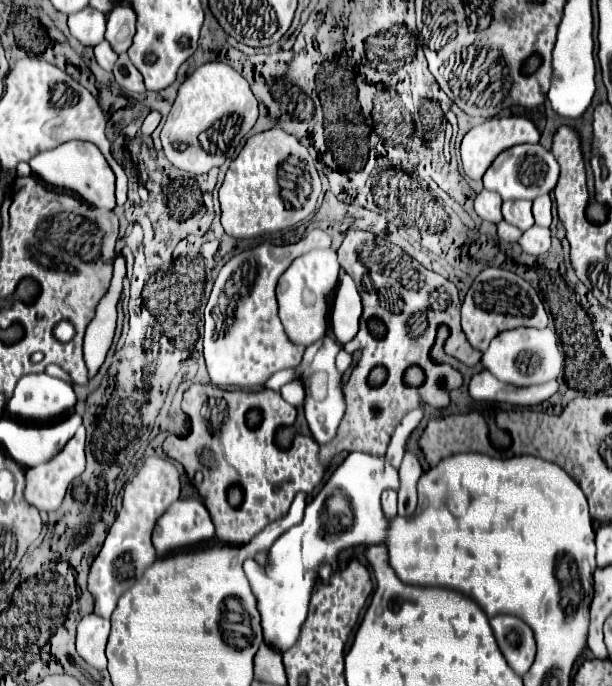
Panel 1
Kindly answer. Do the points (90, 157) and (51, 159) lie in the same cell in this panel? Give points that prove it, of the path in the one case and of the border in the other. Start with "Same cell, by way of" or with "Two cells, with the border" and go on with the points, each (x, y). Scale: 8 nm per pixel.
Same cell, by way of (71, 160)

